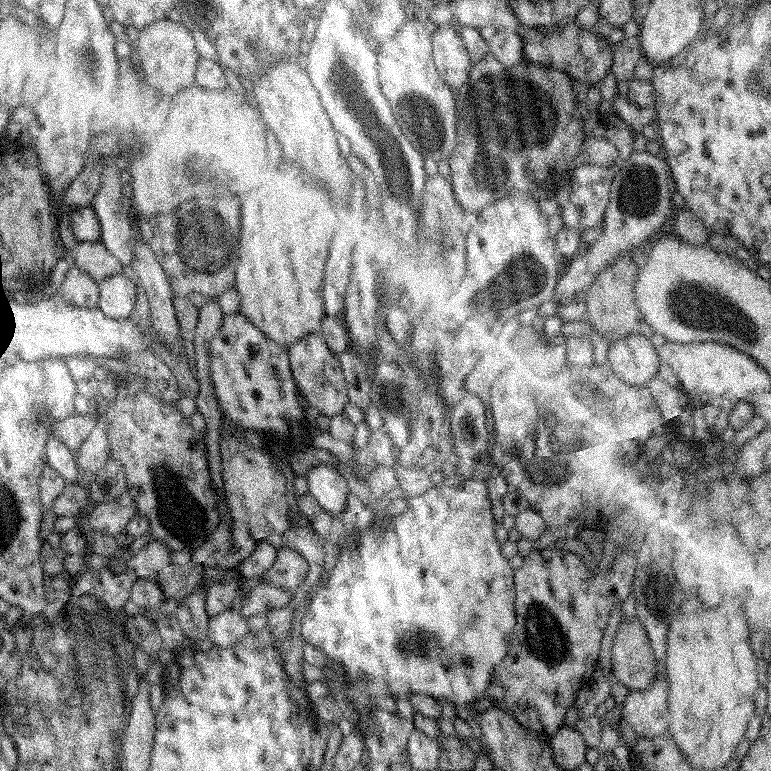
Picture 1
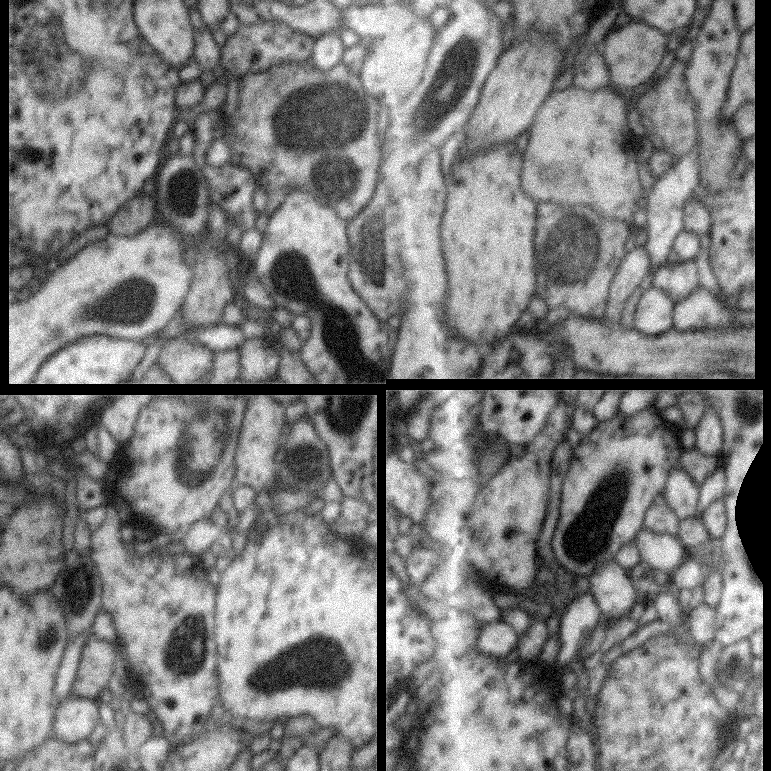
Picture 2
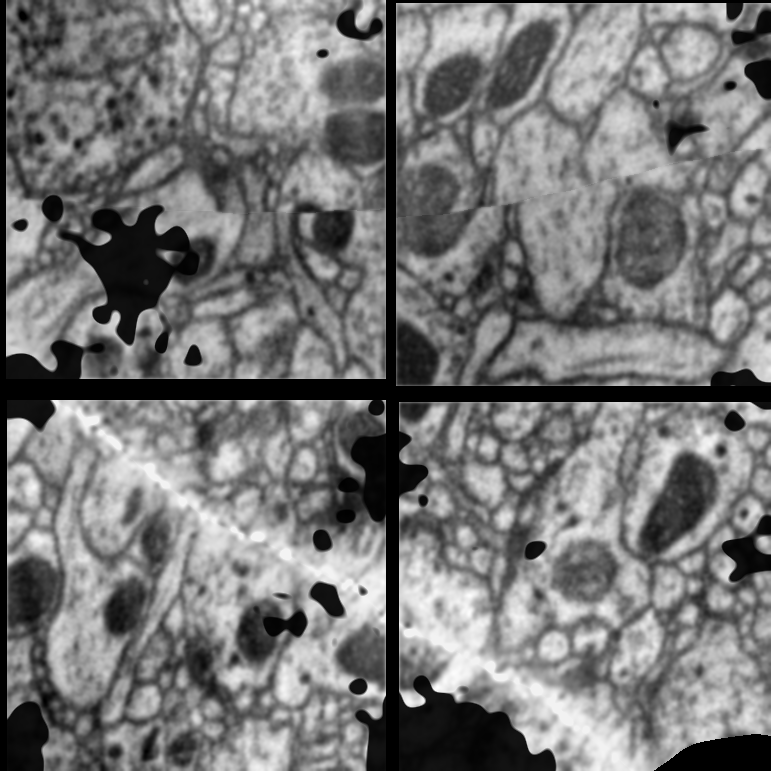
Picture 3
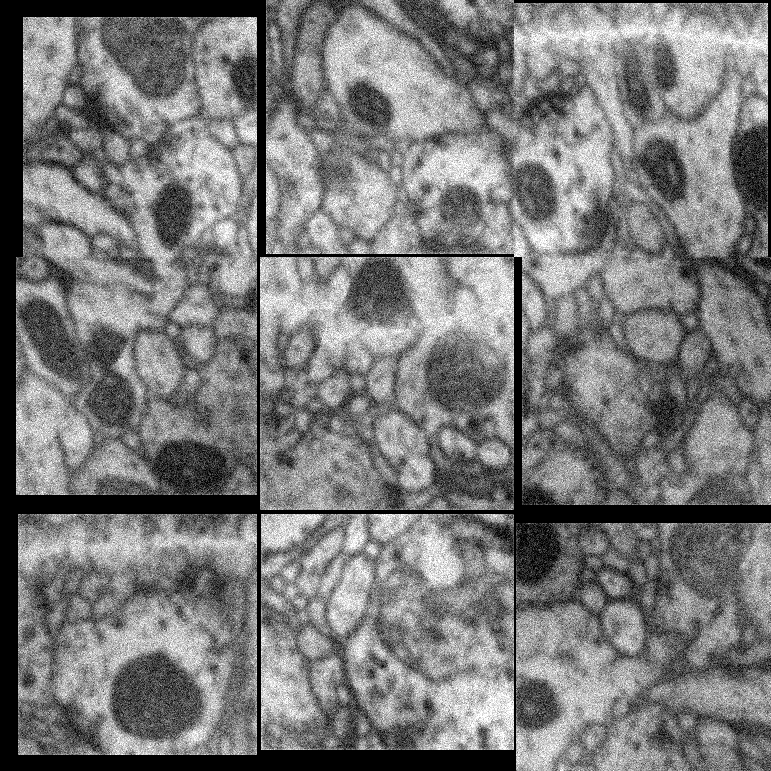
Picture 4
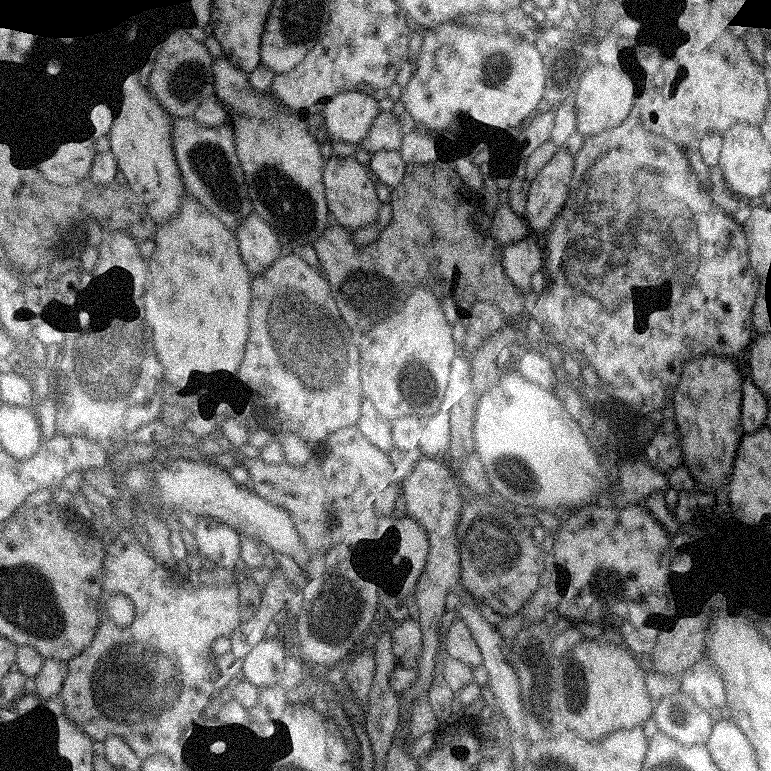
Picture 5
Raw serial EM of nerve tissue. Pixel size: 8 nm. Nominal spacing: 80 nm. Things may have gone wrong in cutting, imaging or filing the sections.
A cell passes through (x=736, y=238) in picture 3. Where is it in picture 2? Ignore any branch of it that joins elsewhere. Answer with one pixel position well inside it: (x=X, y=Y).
(x=636, y=265)

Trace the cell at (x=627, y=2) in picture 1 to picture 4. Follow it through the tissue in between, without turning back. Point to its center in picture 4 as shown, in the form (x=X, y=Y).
(x=323, y=552)

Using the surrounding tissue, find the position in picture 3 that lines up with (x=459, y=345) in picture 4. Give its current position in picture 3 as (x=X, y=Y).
(x=592, y=542)

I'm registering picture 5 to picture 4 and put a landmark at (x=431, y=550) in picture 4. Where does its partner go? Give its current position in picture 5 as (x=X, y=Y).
(x=616, y=176)

